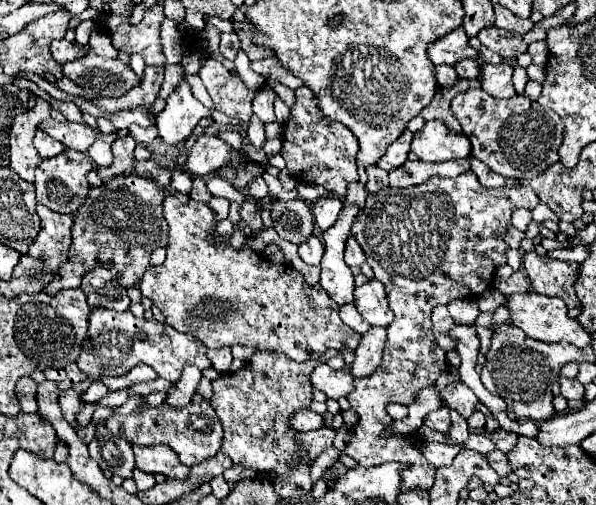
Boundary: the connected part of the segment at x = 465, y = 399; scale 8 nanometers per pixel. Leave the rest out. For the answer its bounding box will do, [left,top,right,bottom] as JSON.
[440,382,478,418]

